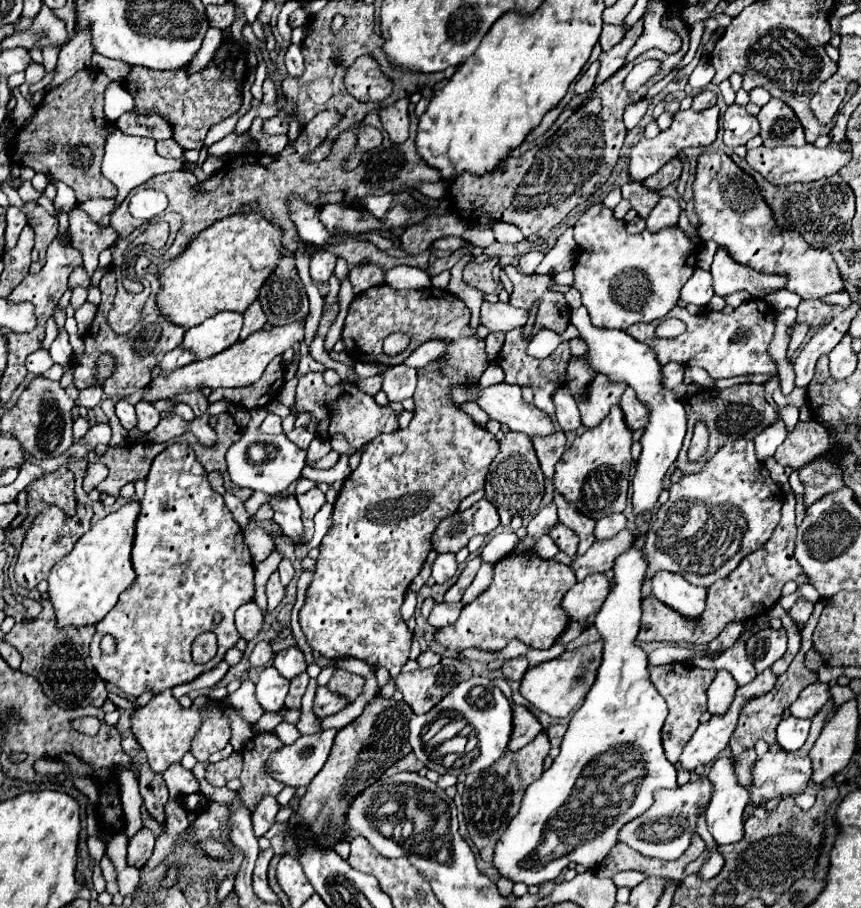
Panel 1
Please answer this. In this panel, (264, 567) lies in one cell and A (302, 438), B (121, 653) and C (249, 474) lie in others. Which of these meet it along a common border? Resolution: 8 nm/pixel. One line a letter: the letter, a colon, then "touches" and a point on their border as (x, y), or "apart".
A: apart
B: touches (254, 583)
C: apart

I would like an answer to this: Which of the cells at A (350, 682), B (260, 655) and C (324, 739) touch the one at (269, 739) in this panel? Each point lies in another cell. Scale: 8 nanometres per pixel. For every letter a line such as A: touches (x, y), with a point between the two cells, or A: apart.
A: apart
B: apart
C: touches (268, 767)

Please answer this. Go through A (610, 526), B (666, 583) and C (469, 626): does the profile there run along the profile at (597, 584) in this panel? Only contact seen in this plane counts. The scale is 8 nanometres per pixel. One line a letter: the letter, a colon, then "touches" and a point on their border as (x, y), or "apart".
A: apart
B: apart
C: touches (561, 601)

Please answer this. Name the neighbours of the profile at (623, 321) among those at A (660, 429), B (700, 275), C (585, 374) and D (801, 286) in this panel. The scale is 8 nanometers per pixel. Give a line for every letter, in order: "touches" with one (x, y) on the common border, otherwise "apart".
A: touches (600, 326)
B: touches (685, 282)
C: apart
D: touches (699, 235)

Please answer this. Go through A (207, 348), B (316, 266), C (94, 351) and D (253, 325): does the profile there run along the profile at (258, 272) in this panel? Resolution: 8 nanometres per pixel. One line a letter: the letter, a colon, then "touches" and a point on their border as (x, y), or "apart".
A: touches (213, 315)
B: apart
C: touches (171, 320)
D: touches (249, 306)

